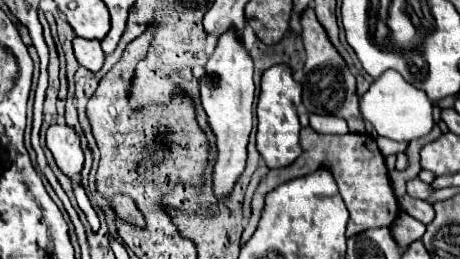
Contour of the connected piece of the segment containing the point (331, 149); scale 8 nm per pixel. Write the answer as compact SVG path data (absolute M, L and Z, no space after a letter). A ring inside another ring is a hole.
M305 127L305 129L301 129L301 147L303 147L303 153L295 159L295 163L291 163L287 167L271 169L269 175L261 181L259 189L253 195L253 215L251 215L247 229L243 231L241 243L245 243L245 239L249 239L253 227L257 227L257 219L259 219L259 213L261 213L261 207L263 207L265 193L269 193L273 187L277 187L277 185L281 185L289 179L313 173L321 165L327 165L327 167L333 169L333 175L335 175L337 185L339 185L339 193L341 193L341 197L343 197L343 201L349 209L351 217L349 217L349 223L347 223L347 237L357 235L365 229L369 229L369 227L381 227L381 225L389 227L397 219L399 201L397 201L393 187L389 183L385 159L383 159L381 151L379 151L379 147L377 147L377 143L371 135L361 135L361 133L321 135L321 133L315 133L311 127Z

